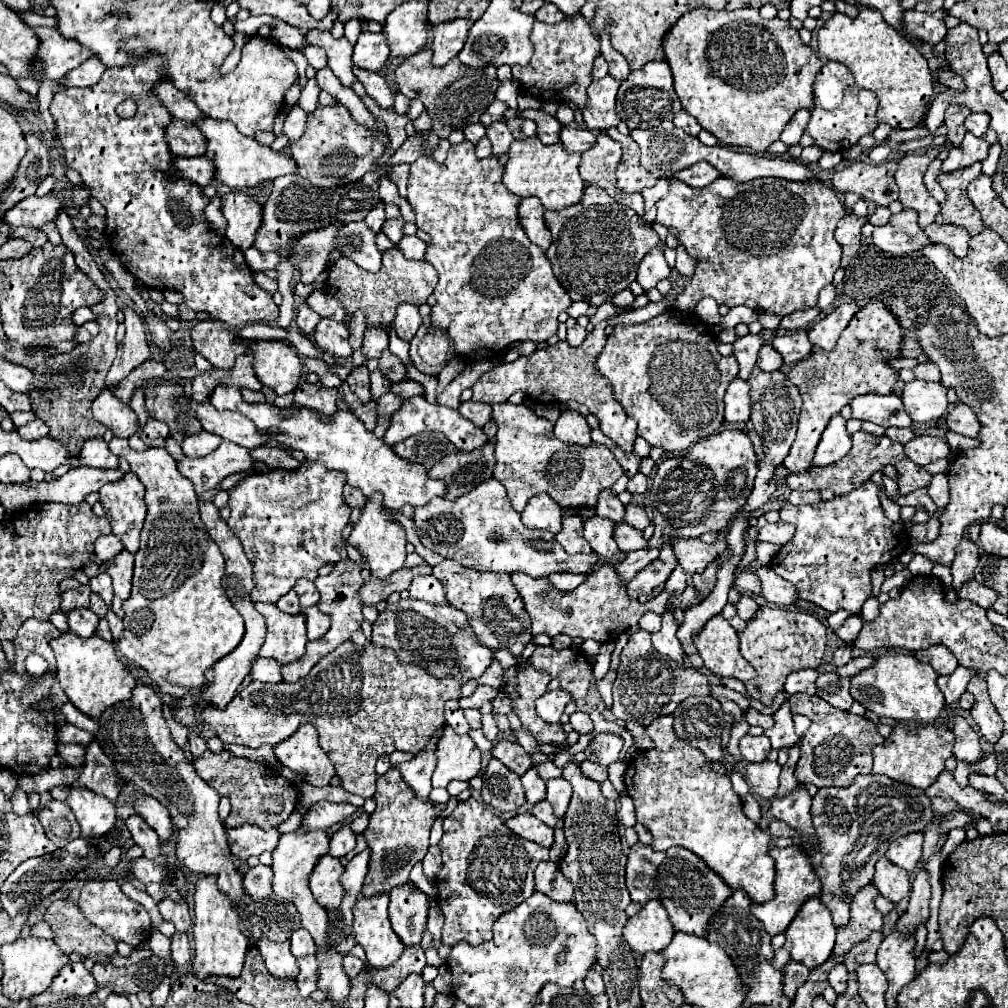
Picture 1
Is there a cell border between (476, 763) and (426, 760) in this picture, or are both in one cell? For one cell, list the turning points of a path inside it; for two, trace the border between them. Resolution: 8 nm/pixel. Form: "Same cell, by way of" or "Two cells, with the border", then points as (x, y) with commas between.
Two cells, with the border (433, 788), (431, 779), (436, 769), (436, 752), (438, 742), (440, 742), (440, 738), (442, 738), (444, 733), (443, 728)

